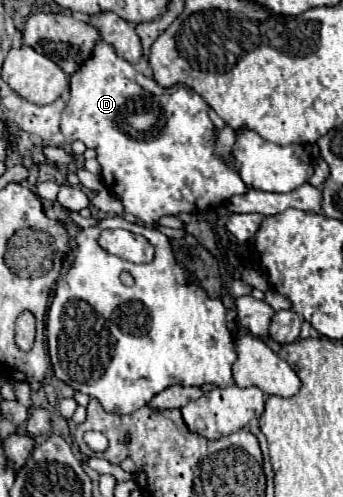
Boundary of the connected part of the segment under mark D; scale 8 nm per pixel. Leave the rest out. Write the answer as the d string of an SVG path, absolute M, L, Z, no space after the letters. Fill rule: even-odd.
M103 40L95 44L91 58L81 62L79 70L69 76L69 84L71 98L61 116L61 132L65 142L73 144L75 140L81 140L87 148L97 152L103 182L109 192L113 192L123 202L125 212L135 214L143 222L155 224L165 214L201 212L223 206L233 194L247 192L247 186L235 172L233 164L225 164L213 154L213 124L207 116L207 104L195 90L187 86L161 88L153 78L137 72L133 64L119 58L115 50ZM145 112L151 124L145 130L139 130L141 126L135 126L135 120L139 120L139 116Z

